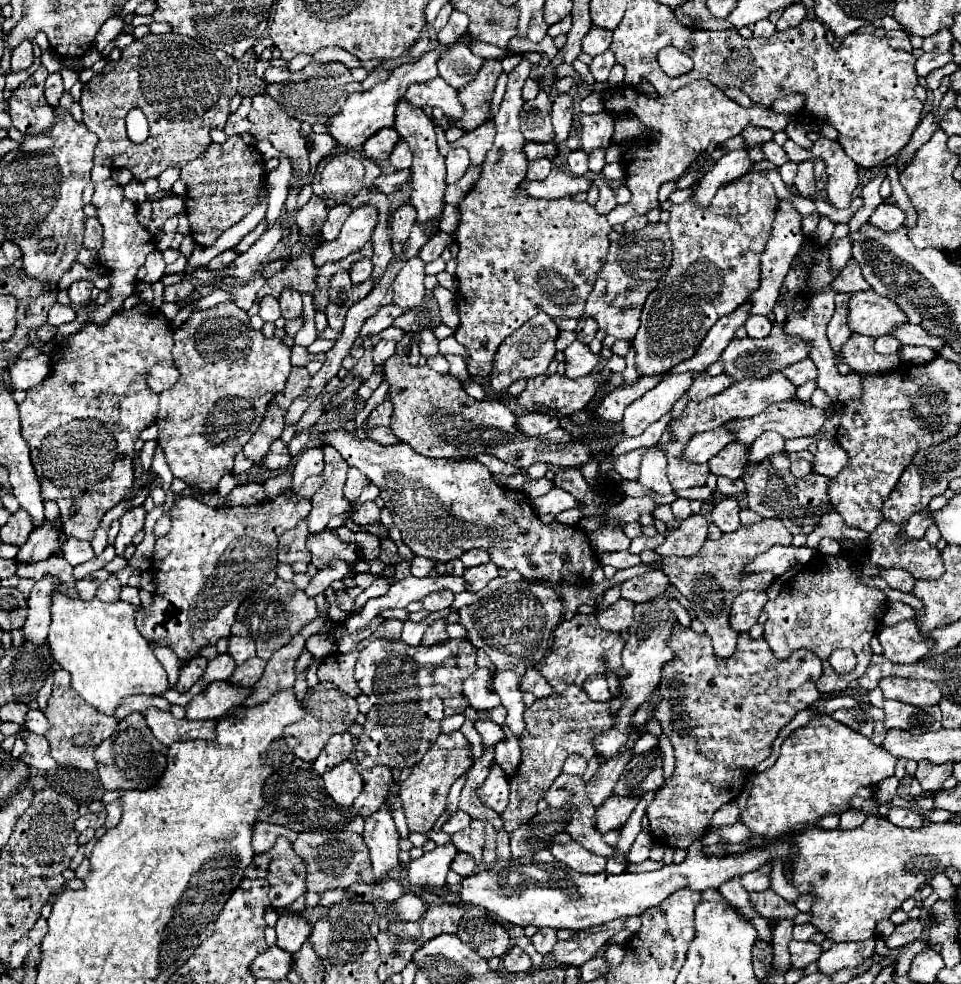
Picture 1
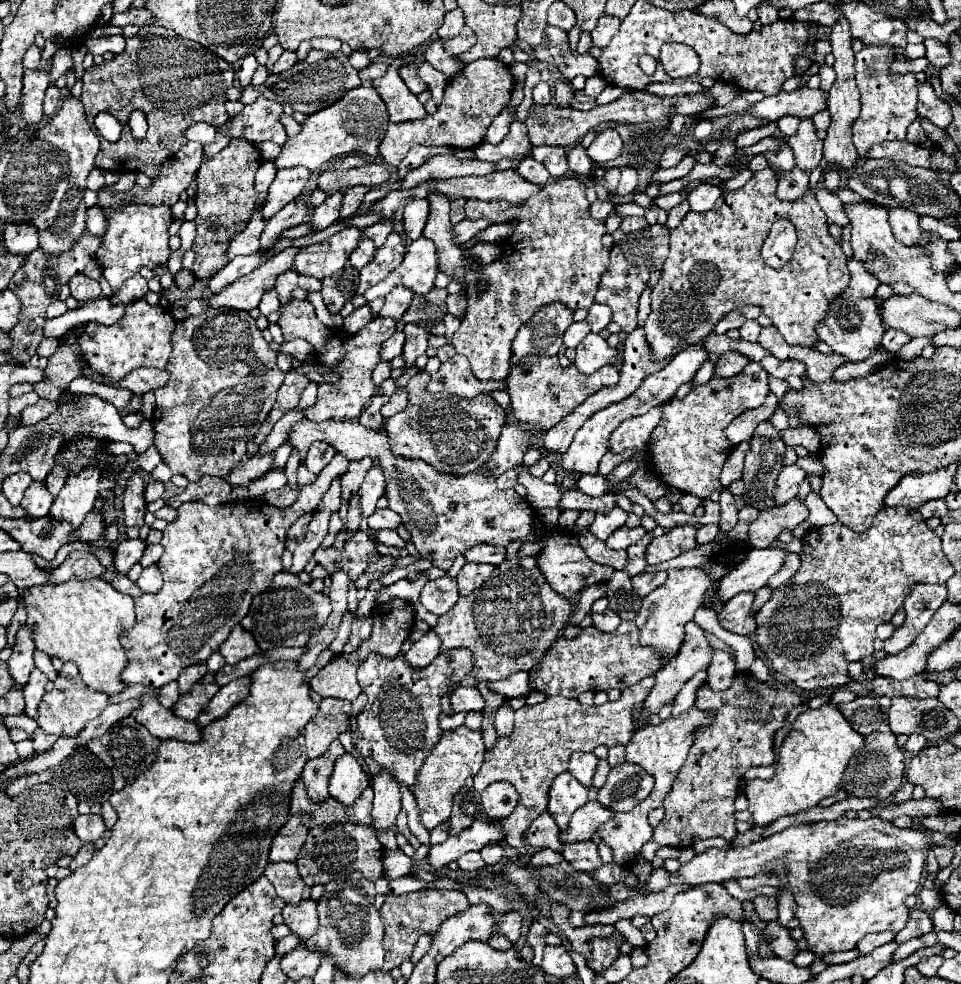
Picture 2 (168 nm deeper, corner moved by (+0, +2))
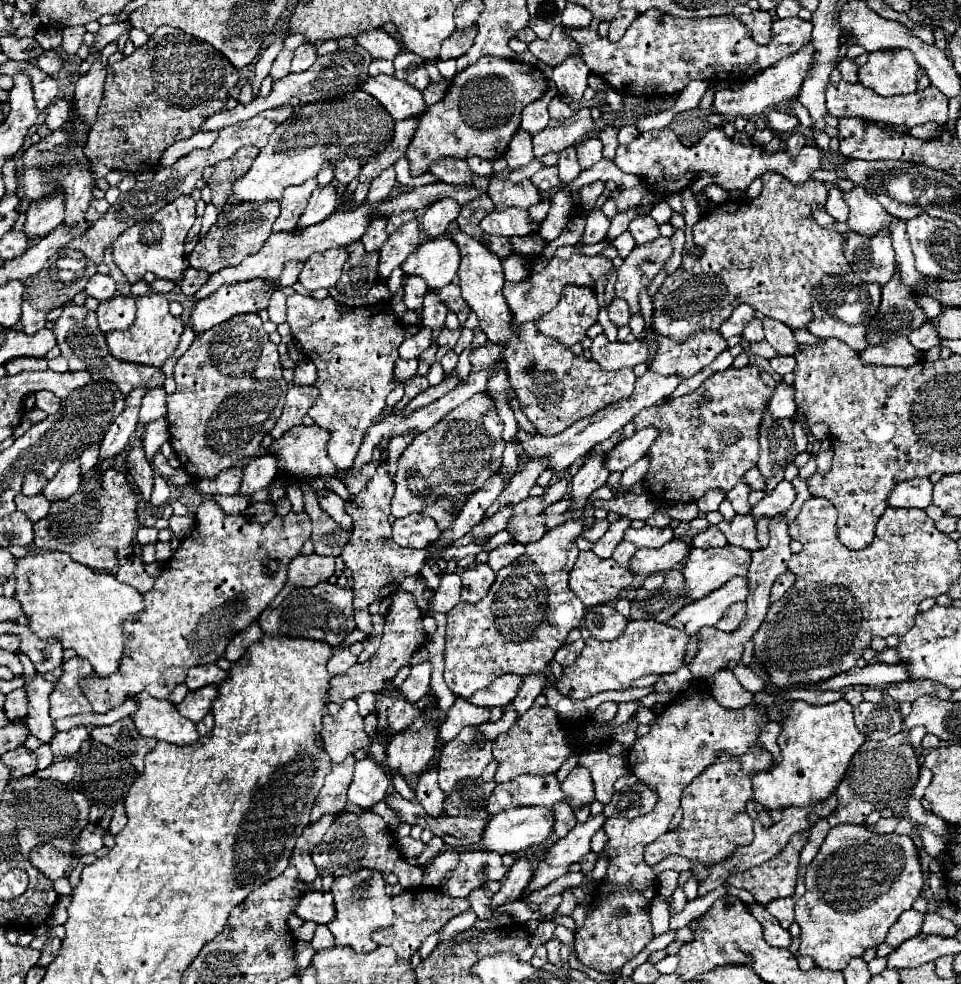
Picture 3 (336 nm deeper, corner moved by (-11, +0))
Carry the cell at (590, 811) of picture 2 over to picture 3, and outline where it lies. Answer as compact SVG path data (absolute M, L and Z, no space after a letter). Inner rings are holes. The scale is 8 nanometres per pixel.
M604 815L588 817L586 823L578 823L566 837L558 839L548 849L548 853L538 861L534 877L524 889L524 895L520 897L528 897L532 891L544 889L554 879L566 875L570 871L570 865L580 861L590 851L590 839L604 825L604 821L606 821Z

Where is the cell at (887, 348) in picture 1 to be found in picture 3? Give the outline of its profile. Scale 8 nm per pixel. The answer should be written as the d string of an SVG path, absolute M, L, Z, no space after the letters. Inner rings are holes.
M924 323L920 329L916 329L916 331L912 331L910 335L908 335L908 339L910 339L910 343L916 347L916 349L920 349L920 351L928 351L930 347L934 347L934 345L940 345L940 335L938 335L938 331L936 331L936 327L932 327L932 323Z

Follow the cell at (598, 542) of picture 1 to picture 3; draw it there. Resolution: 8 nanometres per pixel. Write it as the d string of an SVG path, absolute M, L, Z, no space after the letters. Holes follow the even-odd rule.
M642 527L642 529L628 529L624 535L626 541L632 541L636 547L662 547L664 543L674 539L674 529L672 527Z

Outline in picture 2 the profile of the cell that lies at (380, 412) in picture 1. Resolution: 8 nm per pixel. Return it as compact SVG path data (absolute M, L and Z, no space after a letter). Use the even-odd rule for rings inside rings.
M401 387L401 389L399 389L383 407L381 407L381 415L387 419L387 417L391 417L391 415L403 411L405 405L407 405L407 389Z

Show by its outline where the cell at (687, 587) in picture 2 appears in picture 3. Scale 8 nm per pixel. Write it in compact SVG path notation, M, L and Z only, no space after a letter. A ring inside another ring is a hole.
M726 545L722 549L690 549L682 571L690 589L690 601L702 599L736 575L746 577L748 567L750 551L744 547Z

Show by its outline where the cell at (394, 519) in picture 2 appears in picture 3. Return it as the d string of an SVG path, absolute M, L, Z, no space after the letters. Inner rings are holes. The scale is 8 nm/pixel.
M414 513L394 521L392 537L400 547L426 549L440 537L440 529L436 527L436 521L432 517L424 513Z

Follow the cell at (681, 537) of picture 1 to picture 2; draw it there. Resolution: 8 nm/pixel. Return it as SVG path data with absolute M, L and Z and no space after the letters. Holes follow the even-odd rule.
M679 525L679 527L667 529L661 537L649 543L645 551L647 563L663 563L695 549L699 545L695 535L697 535L697 525Z

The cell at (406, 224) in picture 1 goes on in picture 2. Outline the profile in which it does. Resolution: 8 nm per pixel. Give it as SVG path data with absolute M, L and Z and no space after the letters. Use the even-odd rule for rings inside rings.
M413 199L403 207L403 229L409 241L421 237L423 227L427 223L427 215L429 215L427 199Z

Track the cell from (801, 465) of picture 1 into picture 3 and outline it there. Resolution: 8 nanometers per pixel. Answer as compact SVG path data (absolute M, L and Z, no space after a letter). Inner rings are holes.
M782 481L772 493L768 493L758 505L752 507L750 515L754 517L754 521L760 521L762 517L774 517L778 513L786 513L790 509L790 505L796 499L796 489L790 481Z

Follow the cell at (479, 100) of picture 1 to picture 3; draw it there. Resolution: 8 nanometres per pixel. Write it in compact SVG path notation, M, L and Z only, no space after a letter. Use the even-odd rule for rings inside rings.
M484 57L468 65L450 81L444 99L428 107L422 115L420 127L406 151L412 177L426 173L436 159L468 159L476 155L494 161L502 157L520 129L522 109L544 97L546 89L548 79L534 65L502 57Z

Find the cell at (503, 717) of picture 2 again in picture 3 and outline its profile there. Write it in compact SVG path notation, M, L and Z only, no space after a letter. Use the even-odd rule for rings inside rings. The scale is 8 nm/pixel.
M544 671L522 677L520 691L512 703L514 709L518 711L518 715L524 715L534 705L534 699L546 689L546 685L548 685L548 673L544 673Z

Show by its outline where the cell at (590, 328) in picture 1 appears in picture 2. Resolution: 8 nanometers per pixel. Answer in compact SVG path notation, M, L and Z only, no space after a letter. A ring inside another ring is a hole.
M593 303L589 307L589 311L587 311L587 319L585 321L591 325L593 333L599 333L599 331L603 331L609 325L609 321L611 321L611 309L605 307L605 305L601 305L601 303Z

